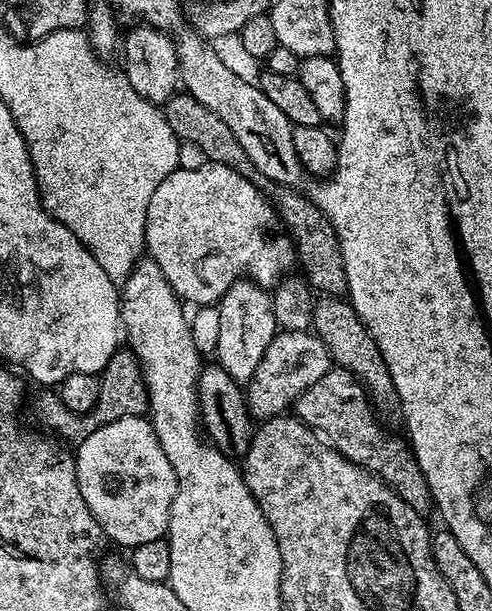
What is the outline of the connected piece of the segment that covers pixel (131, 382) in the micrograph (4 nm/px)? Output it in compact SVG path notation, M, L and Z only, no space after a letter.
M119 350L112 354L108 366L100 373L98 381L98 397L96 406L90 412L73 412L61 402L59 393L54 390L38 390L34 397L29 397L28 408L39 424L39 429L53 434L59 441L70 446L77 446L100 426L108 422L116 422L116 418L132 418L146 416L150 407L150 399L146 397L146 383L142 381L142 366L134 353L129 350Z

